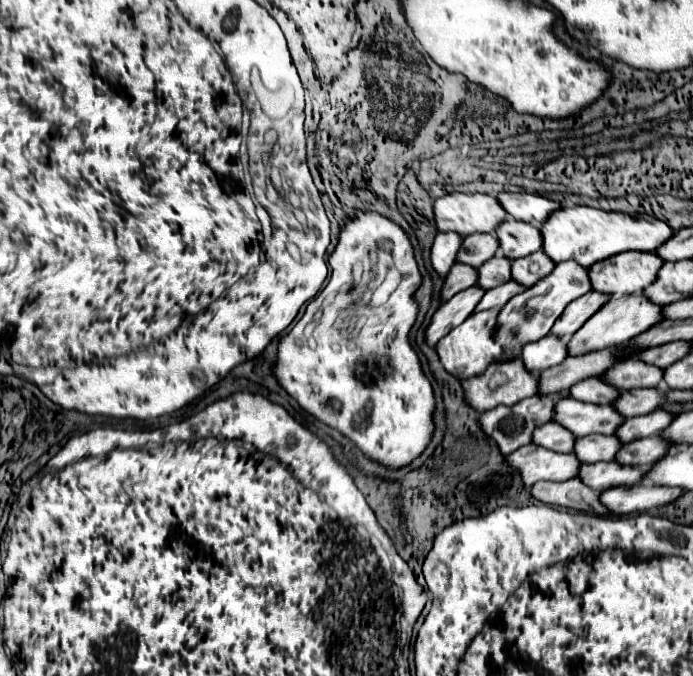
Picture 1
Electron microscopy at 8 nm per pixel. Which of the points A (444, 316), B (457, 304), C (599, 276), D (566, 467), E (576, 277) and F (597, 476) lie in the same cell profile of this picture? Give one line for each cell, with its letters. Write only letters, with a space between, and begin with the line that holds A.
A B
C
D
E
F

